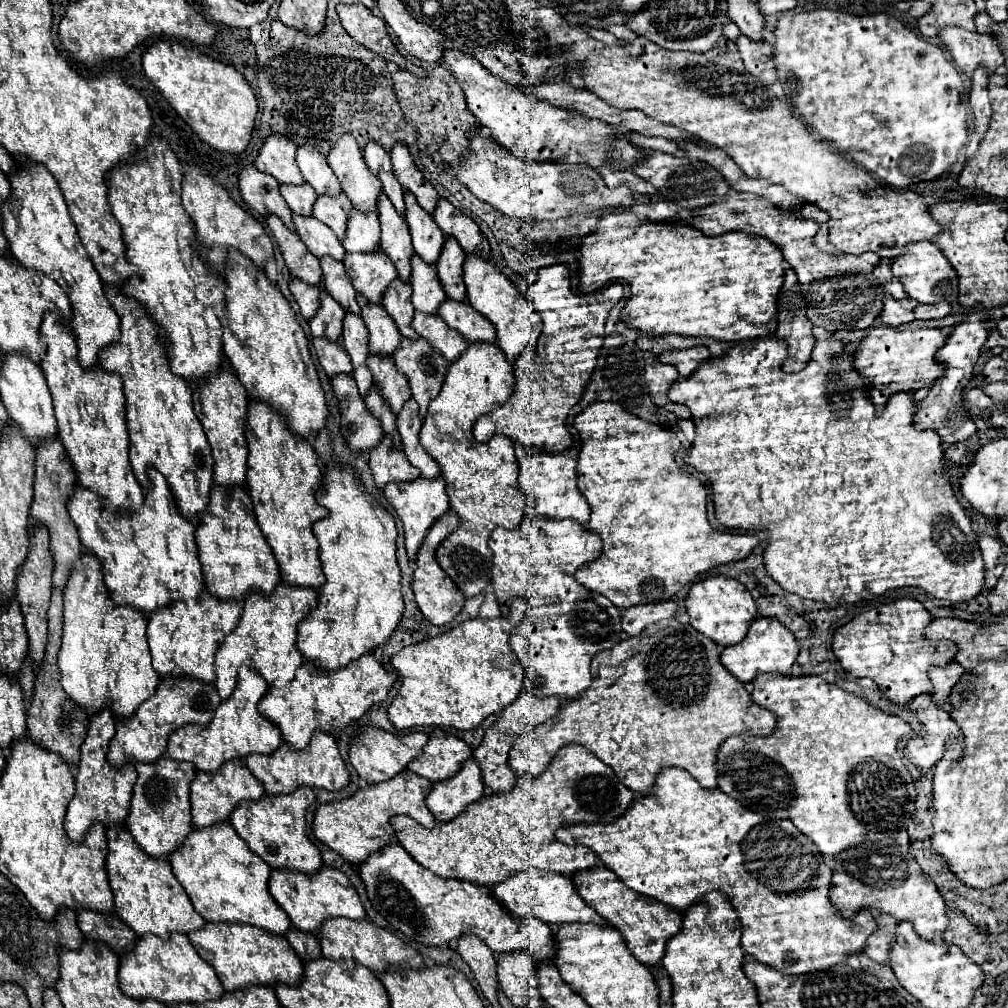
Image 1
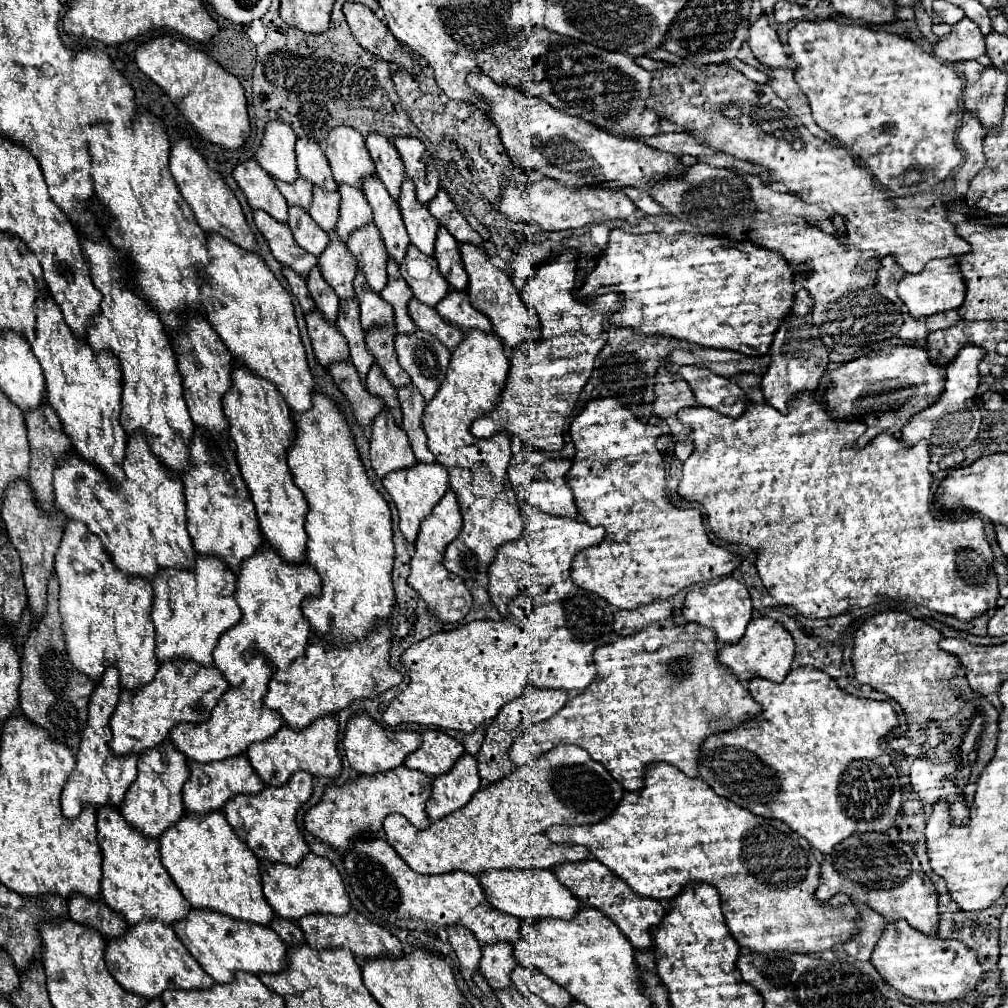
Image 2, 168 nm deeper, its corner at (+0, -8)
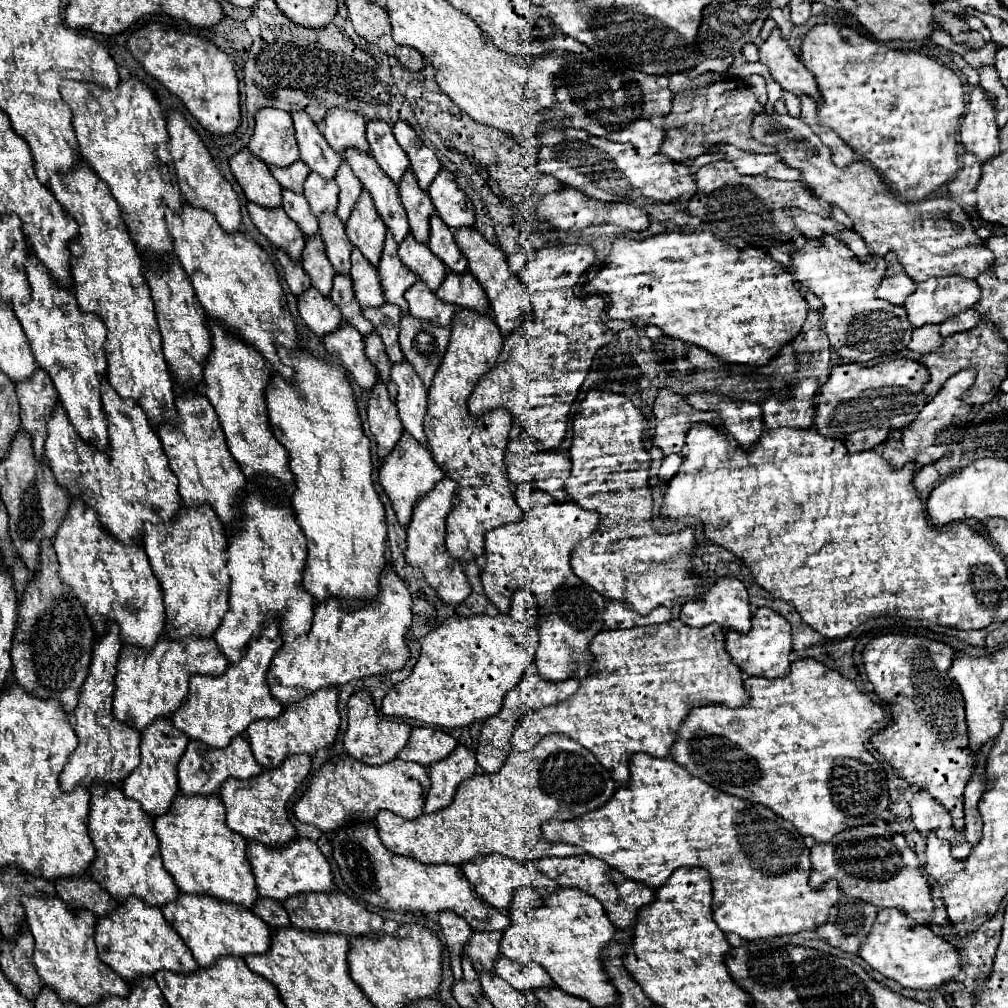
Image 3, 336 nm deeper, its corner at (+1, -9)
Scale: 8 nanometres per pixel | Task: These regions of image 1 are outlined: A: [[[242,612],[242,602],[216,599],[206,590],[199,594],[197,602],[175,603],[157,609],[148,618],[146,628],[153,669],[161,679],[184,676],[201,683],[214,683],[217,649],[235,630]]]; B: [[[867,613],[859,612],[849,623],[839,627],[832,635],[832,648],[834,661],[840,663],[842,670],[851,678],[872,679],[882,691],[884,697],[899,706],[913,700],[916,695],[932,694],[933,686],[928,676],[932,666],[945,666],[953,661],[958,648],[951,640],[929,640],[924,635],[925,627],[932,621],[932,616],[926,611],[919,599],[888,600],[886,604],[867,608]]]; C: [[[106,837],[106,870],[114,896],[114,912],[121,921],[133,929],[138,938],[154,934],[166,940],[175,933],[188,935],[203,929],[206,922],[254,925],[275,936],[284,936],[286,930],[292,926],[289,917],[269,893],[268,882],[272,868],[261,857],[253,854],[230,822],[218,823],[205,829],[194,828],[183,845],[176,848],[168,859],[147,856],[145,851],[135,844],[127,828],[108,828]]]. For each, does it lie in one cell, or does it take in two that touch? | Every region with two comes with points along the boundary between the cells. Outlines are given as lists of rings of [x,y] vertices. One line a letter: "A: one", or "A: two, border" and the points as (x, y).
A: one
B: one
C: two, border (168, 859), (172, 872), (186, 892), (192, 907), (205, 922)

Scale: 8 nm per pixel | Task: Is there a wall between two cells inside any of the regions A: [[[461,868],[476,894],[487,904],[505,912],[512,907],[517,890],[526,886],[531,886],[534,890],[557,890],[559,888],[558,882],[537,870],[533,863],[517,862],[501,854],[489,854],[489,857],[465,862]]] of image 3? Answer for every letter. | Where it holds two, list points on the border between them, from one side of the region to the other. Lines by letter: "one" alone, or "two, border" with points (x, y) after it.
A: one

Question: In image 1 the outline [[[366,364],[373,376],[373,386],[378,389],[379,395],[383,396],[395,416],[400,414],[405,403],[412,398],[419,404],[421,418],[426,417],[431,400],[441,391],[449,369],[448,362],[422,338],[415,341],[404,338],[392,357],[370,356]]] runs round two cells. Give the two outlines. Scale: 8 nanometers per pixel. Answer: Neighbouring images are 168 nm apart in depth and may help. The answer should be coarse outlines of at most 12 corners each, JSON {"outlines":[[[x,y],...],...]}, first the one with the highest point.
{"outlines":[[[422,338],[402,339],[392,357],[425,418],[448,362]],[[370,356],[366,364],[393,414],[412,398],[393,357]]]}

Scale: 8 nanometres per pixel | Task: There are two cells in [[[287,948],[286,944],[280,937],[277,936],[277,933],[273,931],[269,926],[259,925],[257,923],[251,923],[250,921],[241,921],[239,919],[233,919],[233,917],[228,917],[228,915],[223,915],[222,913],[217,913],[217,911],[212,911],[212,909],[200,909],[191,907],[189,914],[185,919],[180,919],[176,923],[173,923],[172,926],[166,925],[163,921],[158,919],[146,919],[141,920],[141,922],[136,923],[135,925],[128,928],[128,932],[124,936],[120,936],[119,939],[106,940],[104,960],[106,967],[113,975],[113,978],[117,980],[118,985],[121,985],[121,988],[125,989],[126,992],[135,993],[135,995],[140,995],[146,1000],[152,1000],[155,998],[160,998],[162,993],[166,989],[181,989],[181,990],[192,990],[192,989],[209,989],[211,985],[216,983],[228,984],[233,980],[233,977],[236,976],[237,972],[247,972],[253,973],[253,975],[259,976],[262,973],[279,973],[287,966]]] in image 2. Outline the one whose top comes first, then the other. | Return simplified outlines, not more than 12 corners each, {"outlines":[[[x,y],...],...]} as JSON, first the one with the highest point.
{"outlines":[[[191,907],[177,938],[216,983],[279,973],[288,946],[266,925]],[[146,919],[106,940],[106,967],[146,1000],[209,989],[172,926]]]}

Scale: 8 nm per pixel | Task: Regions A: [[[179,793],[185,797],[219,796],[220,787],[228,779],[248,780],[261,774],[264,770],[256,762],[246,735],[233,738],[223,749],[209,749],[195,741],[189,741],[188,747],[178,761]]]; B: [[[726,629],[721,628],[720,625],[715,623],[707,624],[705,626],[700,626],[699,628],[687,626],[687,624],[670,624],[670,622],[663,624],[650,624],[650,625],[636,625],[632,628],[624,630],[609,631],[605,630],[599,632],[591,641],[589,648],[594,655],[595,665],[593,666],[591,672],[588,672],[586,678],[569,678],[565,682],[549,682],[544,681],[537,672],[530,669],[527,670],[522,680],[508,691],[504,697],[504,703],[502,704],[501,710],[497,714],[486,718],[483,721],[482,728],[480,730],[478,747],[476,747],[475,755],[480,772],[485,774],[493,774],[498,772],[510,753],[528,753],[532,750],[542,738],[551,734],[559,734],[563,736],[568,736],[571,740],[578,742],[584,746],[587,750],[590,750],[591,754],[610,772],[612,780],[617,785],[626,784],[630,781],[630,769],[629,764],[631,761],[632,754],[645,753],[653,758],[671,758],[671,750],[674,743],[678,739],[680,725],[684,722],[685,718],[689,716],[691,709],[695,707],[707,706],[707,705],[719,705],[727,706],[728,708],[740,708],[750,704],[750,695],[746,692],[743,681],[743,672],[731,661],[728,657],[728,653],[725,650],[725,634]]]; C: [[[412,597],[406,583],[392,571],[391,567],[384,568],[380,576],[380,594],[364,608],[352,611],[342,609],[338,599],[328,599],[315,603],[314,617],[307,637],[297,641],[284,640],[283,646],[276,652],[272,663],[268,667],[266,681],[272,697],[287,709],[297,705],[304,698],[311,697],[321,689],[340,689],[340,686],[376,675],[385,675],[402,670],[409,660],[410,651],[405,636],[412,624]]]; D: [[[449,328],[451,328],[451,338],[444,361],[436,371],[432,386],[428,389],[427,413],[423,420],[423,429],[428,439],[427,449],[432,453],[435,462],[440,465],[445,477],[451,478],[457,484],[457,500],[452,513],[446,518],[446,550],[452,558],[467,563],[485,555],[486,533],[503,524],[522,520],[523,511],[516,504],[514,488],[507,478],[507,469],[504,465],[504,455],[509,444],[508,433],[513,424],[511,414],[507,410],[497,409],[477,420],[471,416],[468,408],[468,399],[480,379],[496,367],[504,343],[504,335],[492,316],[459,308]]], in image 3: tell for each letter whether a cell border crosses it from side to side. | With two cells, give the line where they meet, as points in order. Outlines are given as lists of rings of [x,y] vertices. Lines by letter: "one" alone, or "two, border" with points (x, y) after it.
A: one
B: two, border (580, 678), (576, 689), (564, 699), (528, 713), (514, 727), (509, 739), (512, 751)
C: one
D: one

